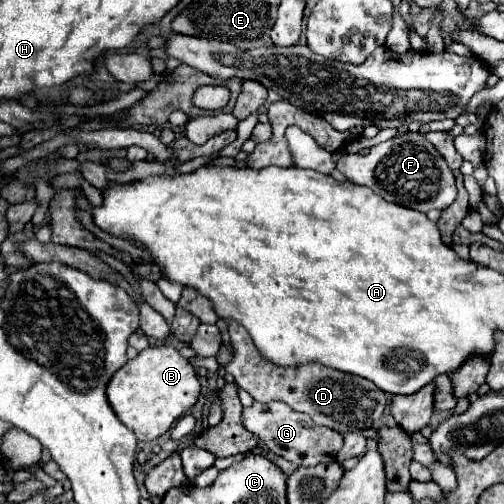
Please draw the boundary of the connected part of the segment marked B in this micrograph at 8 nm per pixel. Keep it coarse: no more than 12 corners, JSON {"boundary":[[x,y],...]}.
{"boundary":[[174,345],[116,371],[108,401],[138,441],[196,405],[202,385]]}

